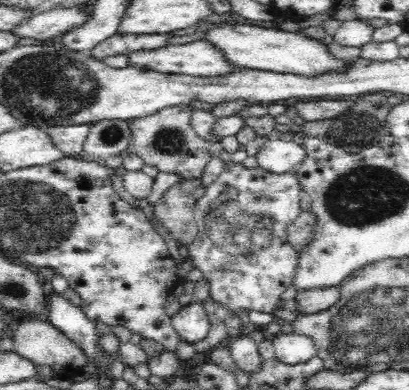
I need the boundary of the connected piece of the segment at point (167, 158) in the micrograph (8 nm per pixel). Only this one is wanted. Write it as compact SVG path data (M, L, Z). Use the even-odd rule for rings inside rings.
M172 106L143 118L127 120L135 154L146 165L154 165L162 173L178 173L184 180L200 178L206 163L210 161L210 144L194 131L190 123L190 111L190 107Z

